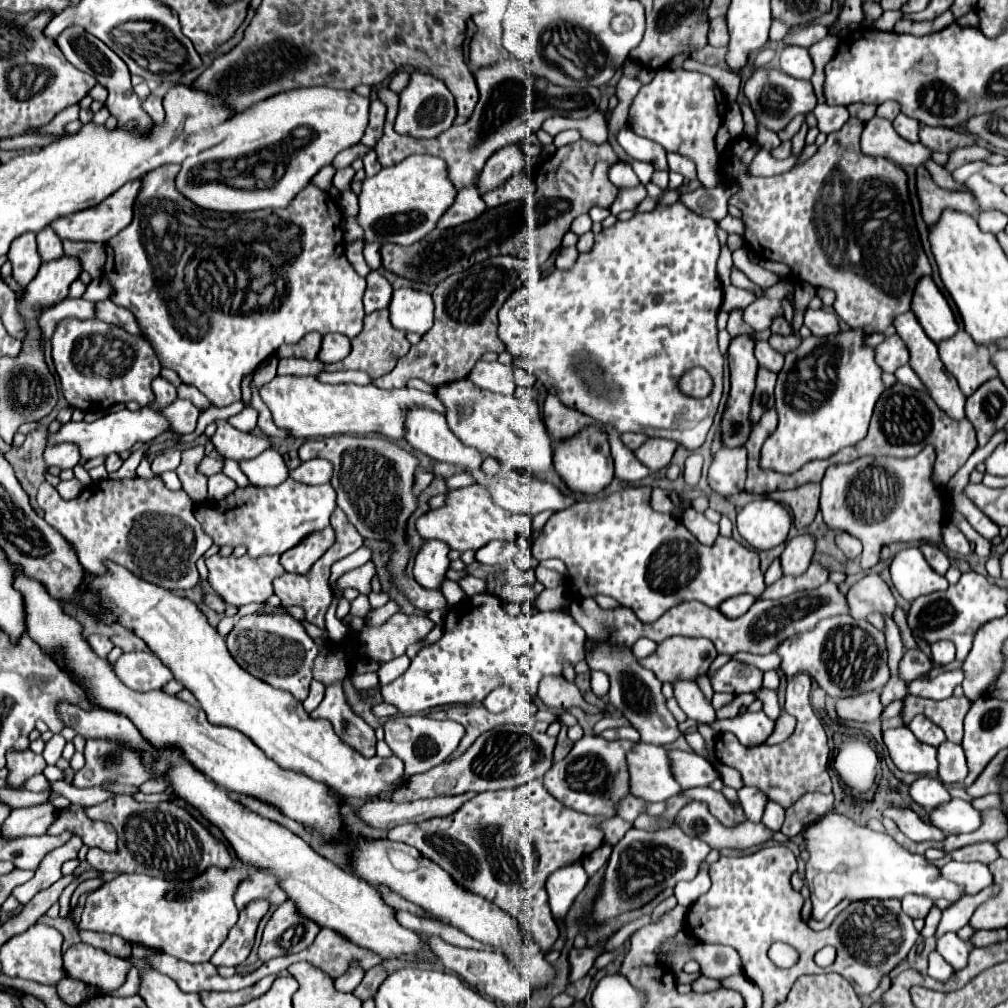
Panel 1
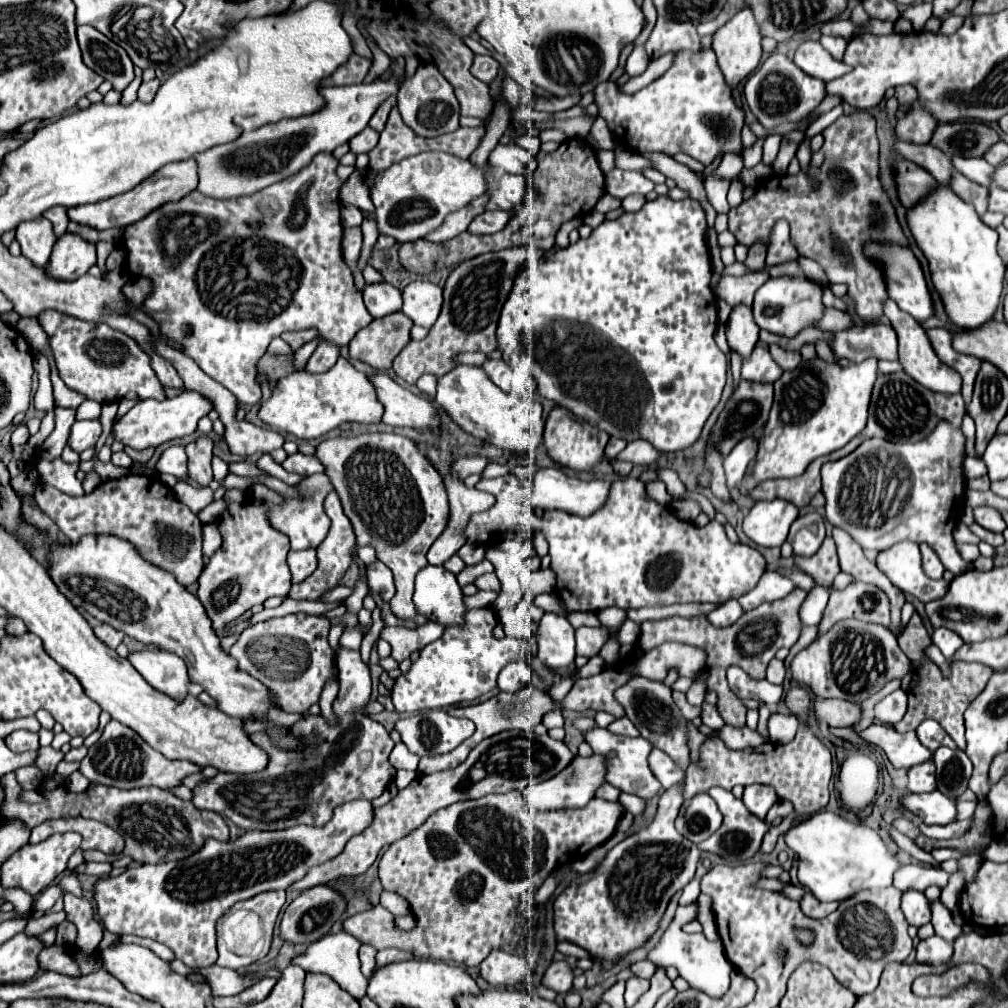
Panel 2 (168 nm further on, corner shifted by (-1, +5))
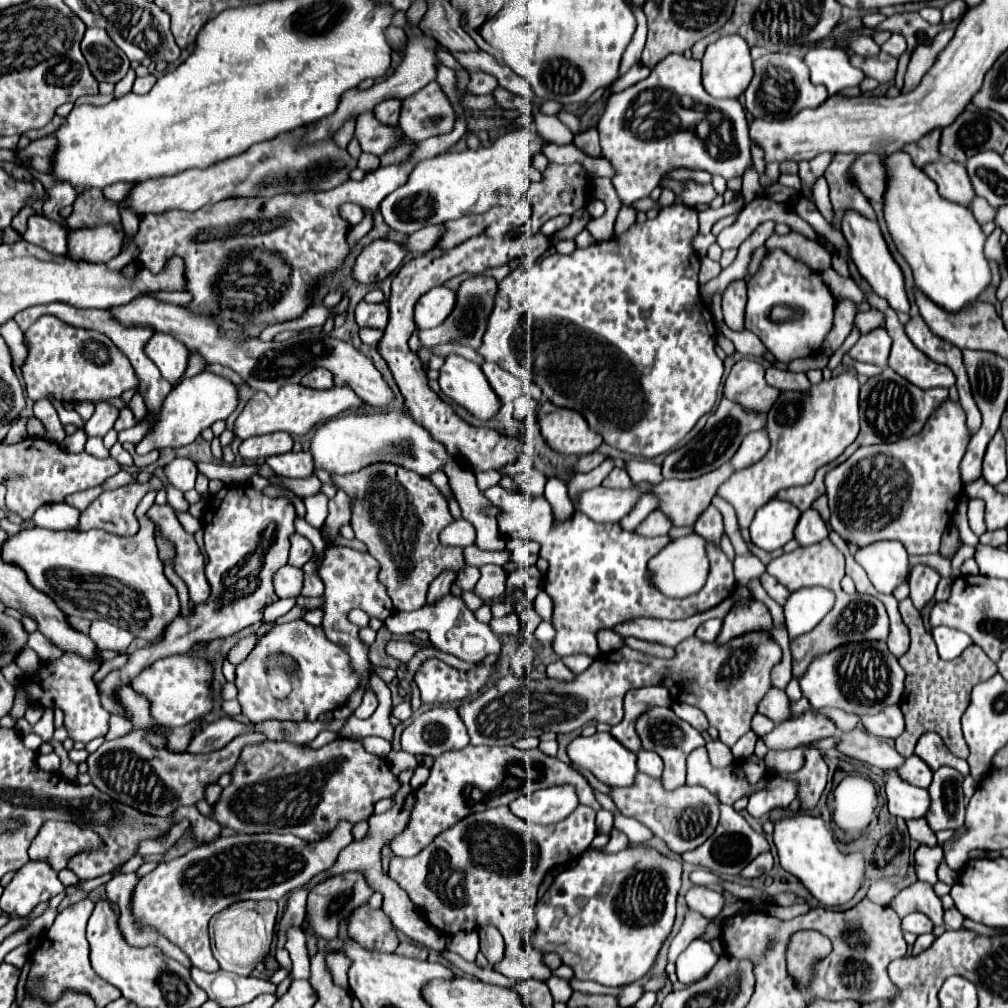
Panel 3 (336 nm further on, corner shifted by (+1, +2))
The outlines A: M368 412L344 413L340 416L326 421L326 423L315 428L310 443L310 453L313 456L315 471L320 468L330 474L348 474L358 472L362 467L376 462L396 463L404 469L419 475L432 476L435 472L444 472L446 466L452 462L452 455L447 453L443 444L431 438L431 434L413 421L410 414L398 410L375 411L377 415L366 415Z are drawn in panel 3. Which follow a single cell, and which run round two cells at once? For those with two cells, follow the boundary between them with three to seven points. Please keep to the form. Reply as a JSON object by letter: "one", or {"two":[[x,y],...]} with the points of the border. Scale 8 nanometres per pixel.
{"A":"one"}

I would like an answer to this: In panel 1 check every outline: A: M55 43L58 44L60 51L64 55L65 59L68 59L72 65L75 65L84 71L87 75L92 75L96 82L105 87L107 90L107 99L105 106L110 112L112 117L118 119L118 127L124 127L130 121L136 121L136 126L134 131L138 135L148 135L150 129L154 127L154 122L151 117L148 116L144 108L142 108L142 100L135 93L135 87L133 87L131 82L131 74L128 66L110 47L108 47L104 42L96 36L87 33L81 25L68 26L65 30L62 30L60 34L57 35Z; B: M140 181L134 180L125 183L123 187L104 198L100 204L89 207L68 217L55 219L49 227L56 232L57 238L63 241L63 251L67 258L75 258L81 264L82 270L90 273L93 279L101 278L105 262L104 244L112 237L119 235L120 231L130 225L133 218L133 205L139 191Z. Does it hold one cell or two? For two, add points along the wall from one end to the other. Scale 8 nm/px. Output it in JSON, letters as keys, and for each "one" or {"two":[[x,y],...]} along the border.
{"A":"one","B":{"two":[[63,242],[65,240],[96,241],[103,244]]}}

